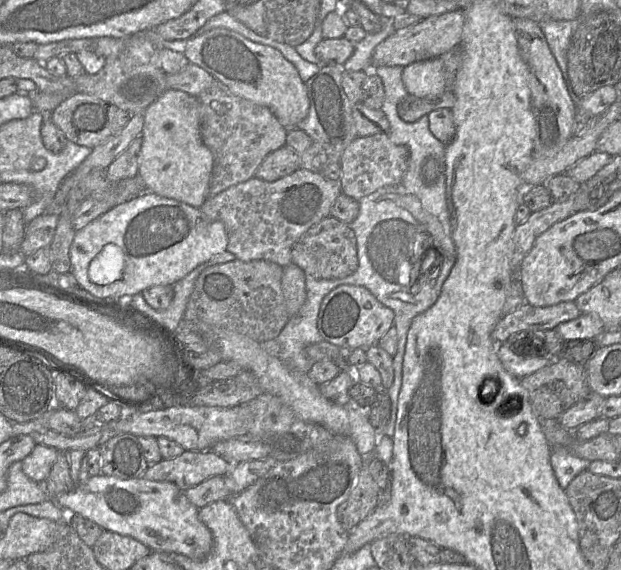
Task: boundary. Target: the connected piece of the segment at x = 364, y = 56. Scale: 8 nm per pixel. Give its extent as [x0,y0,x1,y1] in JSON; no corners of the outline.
[342,17,394,72]

